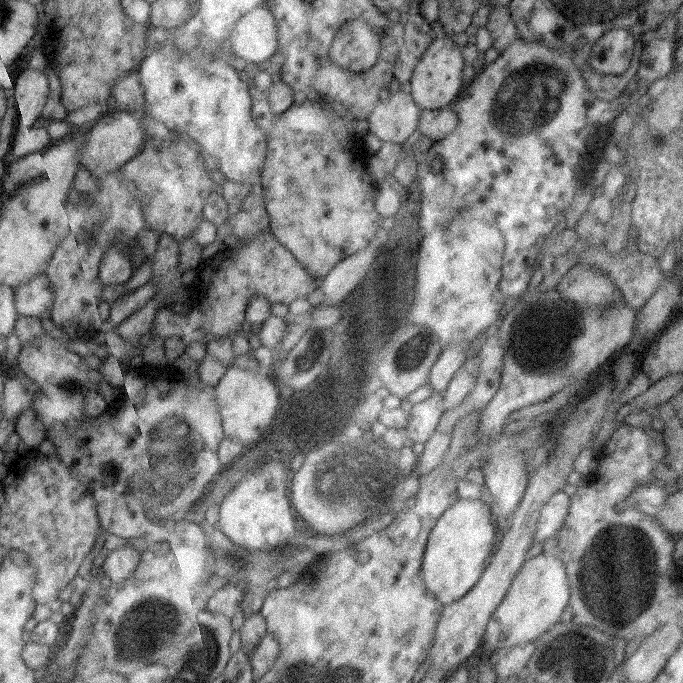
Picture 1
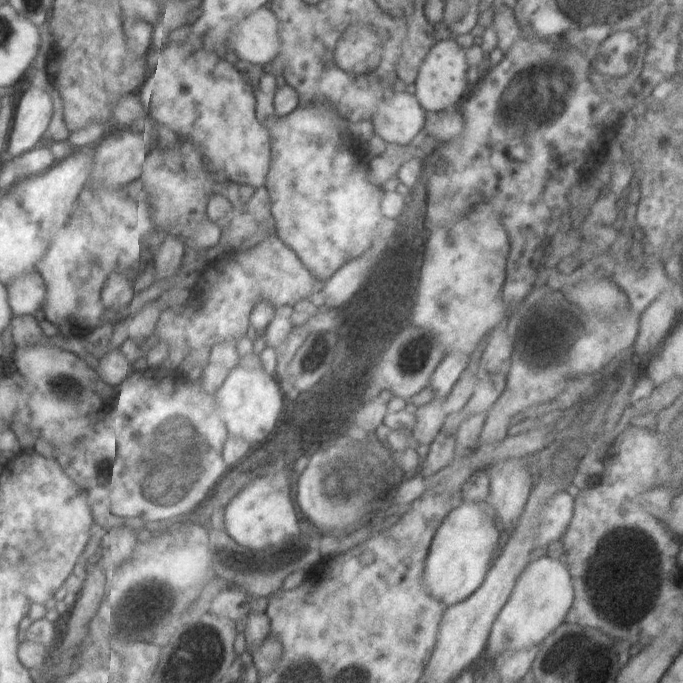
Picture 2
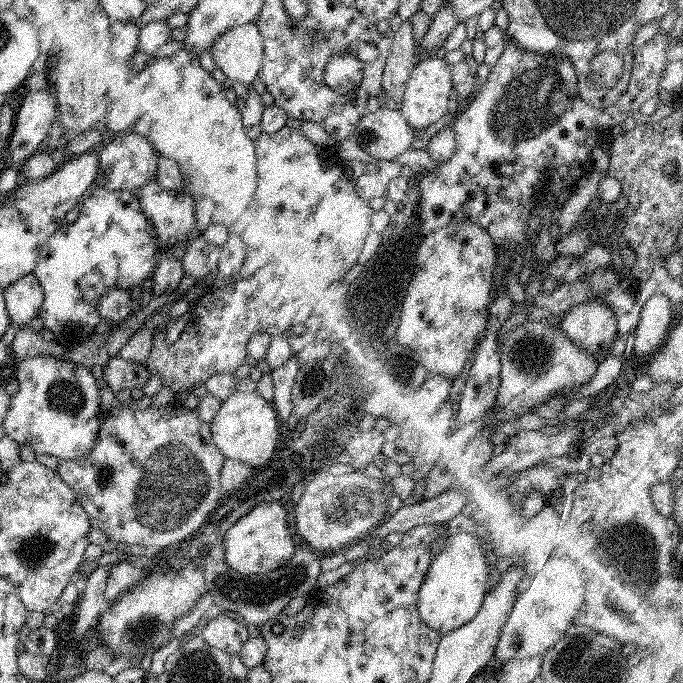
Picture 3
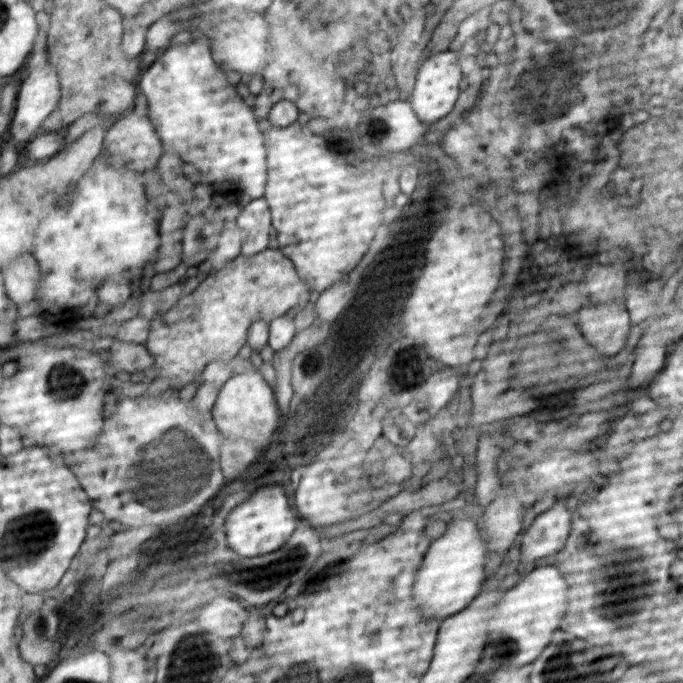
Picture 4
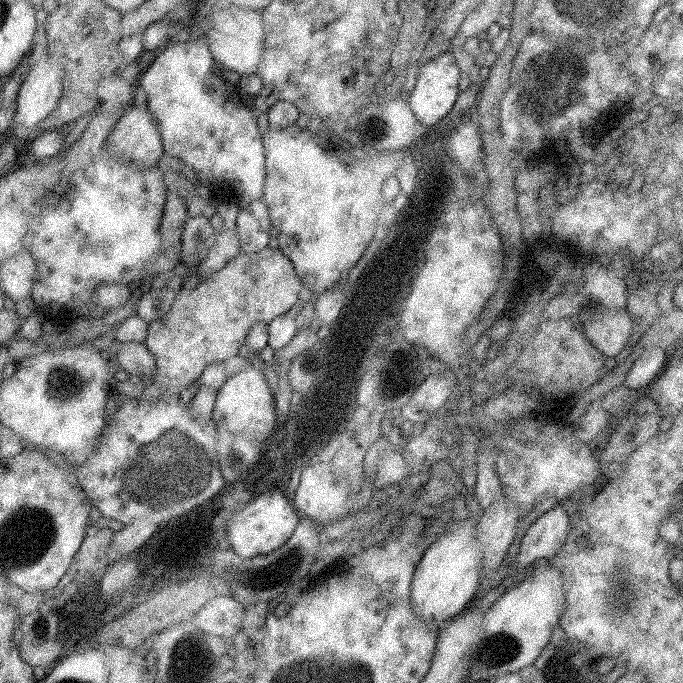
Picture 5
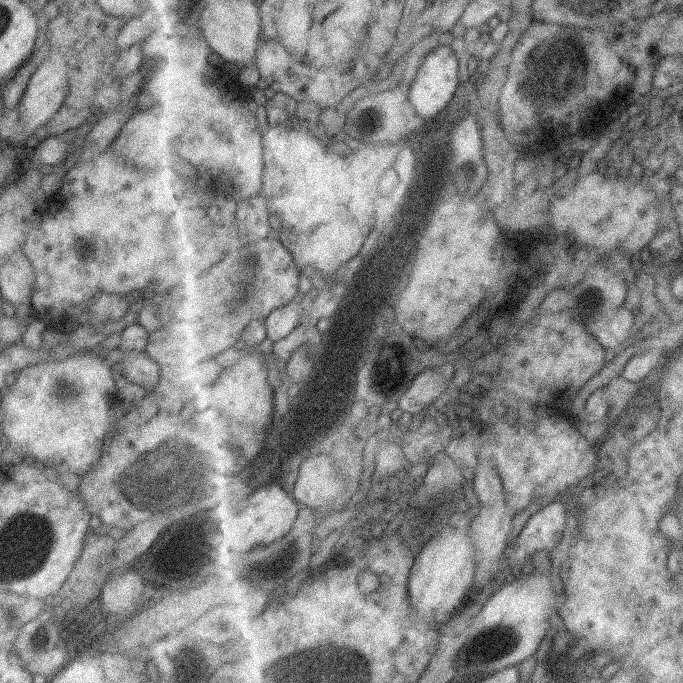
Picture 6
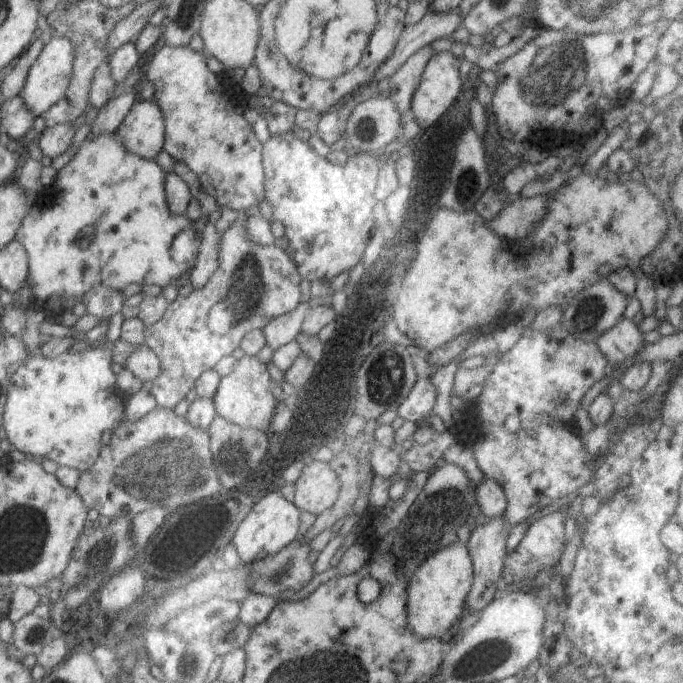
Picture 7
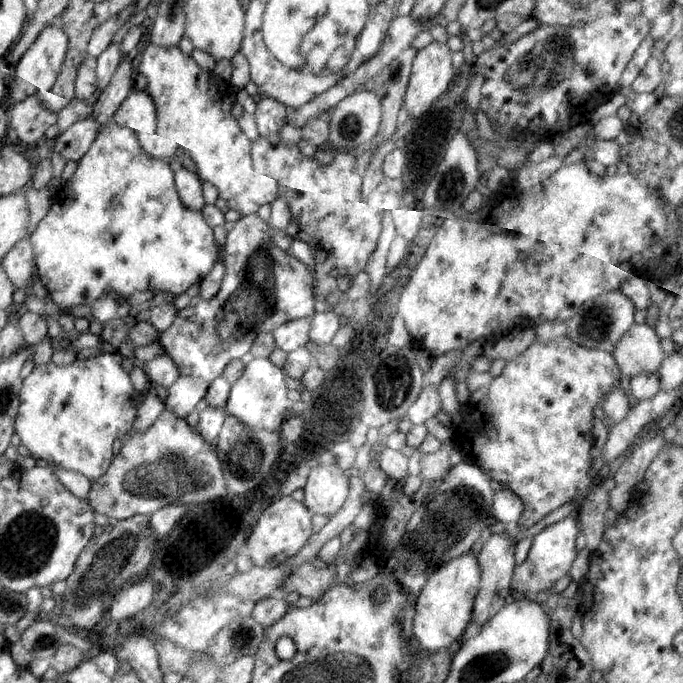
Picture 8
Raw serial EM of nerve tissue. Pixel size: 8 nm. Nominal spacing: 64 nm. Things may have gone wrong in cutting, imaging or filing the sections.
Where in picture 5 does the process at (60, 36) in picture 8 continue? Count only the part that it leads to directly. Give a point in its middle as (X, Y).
(40, 91)

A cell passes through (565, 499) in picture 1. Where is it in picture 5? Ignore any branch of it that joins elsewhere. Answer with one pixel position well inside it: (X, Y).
(546, 535)

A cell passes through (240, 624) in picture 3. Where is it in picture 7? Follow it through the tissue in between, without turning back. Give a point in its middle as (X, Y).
(200, 621)

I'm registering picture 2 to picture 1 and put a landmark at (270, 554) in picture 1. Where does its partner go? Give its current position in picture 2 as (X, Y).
(275, 555)

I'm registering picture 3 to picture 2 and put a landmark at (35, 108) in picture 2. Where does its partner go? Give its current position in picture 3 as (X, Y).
(35, 115)

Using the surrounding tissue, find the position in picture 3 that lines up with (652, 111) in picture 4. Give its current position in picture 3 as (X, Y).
(641, 118)

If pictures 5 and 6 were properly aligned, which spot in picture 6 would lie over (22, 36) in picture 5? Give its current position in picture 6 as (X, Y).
(23, 44)

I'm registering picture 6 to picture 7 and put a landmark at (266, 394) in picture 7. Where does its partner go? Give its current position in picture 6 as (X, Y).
(265, 386)

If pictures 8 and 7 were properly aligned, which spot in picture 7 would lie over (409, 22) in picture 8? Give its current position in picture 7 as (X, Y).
(421, 26)

